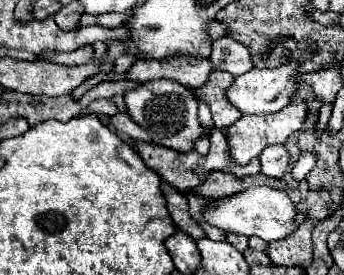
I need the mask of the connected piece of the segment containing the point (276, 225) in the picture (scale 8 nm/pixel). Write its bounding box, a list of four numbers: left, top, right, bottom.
[205,186,297,242]

